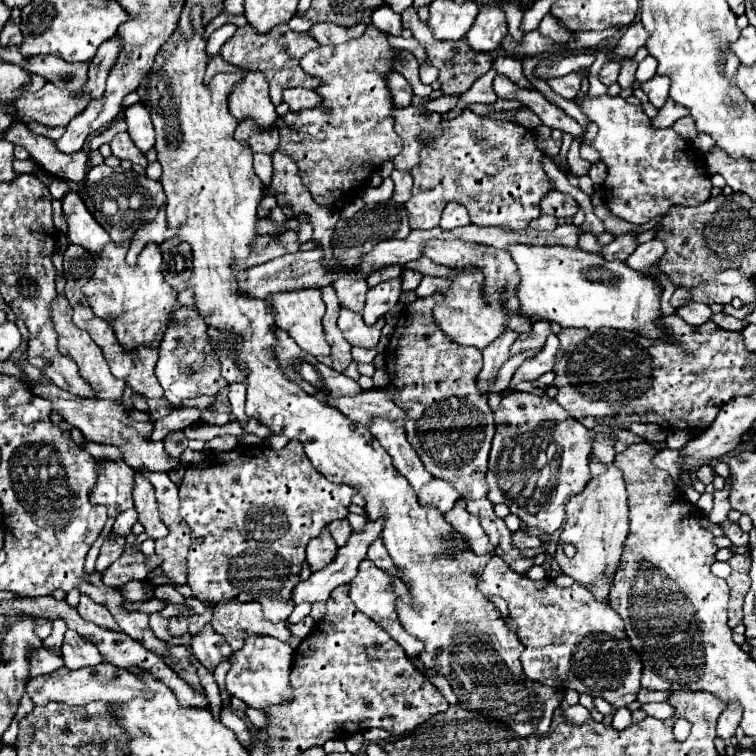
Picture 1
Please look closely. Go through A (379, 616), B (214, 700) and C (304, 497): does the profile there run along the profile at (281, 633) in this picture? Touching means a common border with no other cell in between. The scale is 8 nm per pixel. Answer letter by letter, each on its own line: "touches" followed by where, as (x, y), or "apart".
A: apart
B: apart
C: touches (260, 606)

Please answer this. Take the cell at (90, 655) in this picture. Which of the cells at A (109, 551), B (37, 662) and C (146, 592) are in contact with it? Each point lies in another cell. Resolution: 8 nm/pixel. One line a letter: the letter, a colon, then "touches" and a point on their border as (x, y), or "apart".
A: apart
B: touches (61, 658)
C: apart

